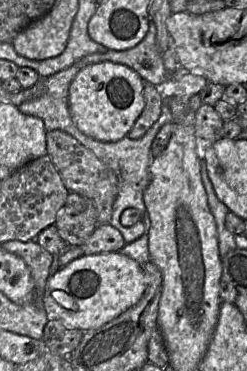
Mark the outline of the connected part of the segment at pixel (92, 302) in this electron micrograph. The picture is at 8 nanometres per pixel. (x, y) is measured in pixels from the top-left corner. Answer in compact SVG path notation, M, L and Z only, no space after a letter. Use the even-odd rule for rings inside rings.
M105 252L83 255L67 265L59 268L46 283L43 304L49 320L58 320L68 328L82 331L94 330L102 327L135 306L146 290L146 278L141 264L120 252ZM56 290L66 292L73 300L73 308L66 309L59 305L52 297Z

